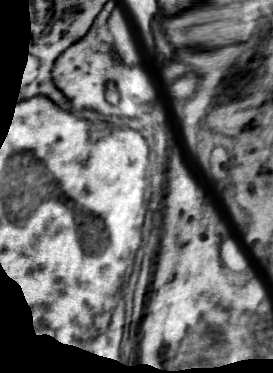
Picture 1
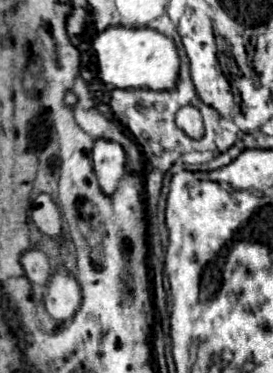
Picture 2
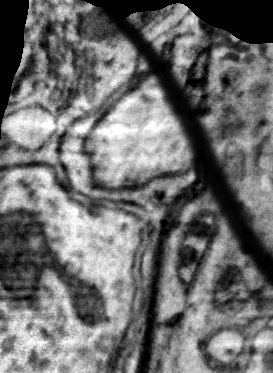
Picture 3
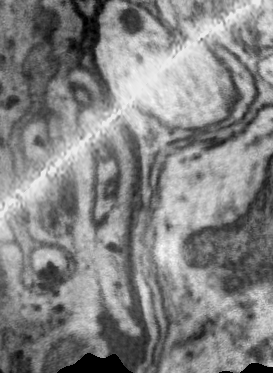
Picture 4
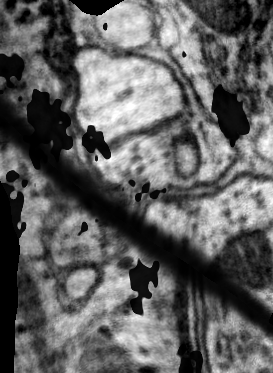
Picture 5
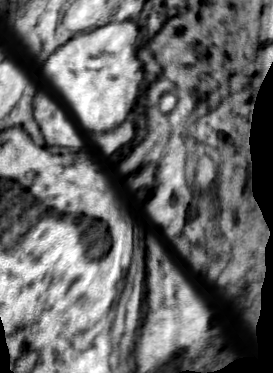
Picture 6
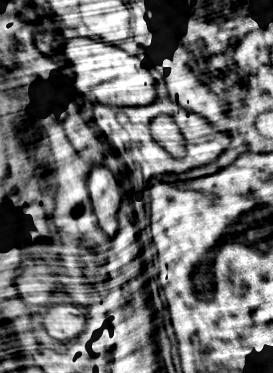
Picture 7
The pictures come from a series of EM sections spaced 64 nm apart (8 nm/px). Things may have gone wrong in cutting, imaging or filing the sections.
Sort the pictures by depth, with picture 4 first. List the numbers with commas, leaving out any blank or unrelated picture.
4, 3, 6, 1, 5, 7, 2

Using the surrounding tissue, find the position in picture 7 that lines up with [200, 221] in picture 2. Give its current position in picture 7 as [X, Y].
[183, 231]

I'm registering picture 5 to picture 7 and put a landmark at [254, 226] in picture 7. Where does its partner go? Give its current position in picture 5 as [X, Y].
[243, 257]

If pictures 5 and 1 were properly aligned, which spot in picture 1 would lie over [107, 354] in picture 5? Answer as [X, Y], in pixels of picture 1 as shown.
[196, 334]

